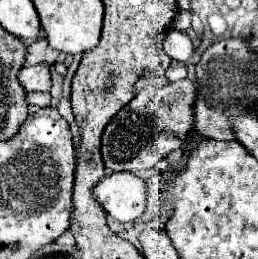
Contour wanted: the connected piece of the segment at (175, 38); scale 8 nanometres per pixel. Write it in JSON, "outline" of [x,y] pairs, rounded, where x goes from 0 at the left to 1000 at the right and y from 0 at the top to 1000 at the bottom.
{"outline":[[[655,116],[632,139],[632,178],[640,201],[678,232],[678,239],[725,239],[748,208],[748,170],[717,124],[694,116]]]}

